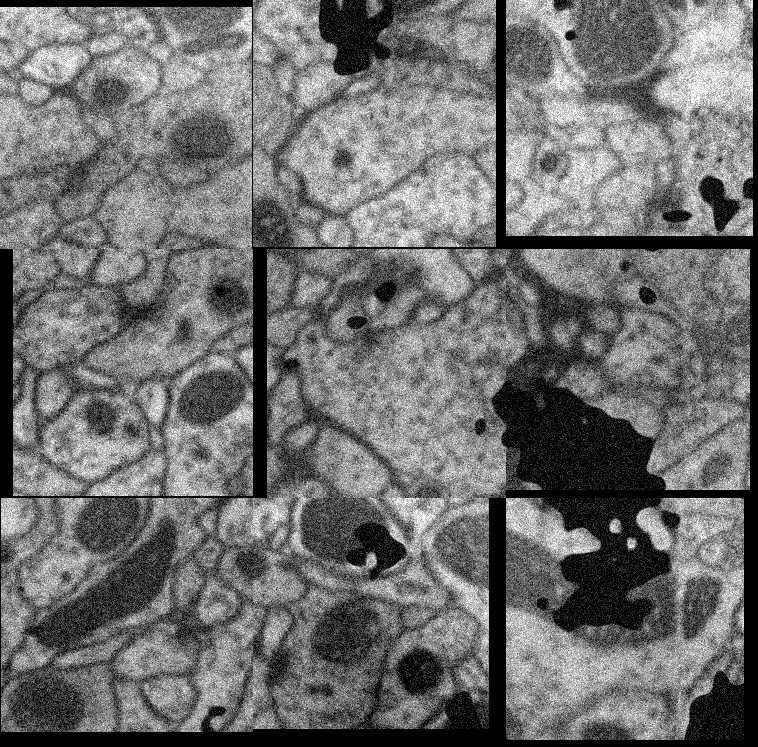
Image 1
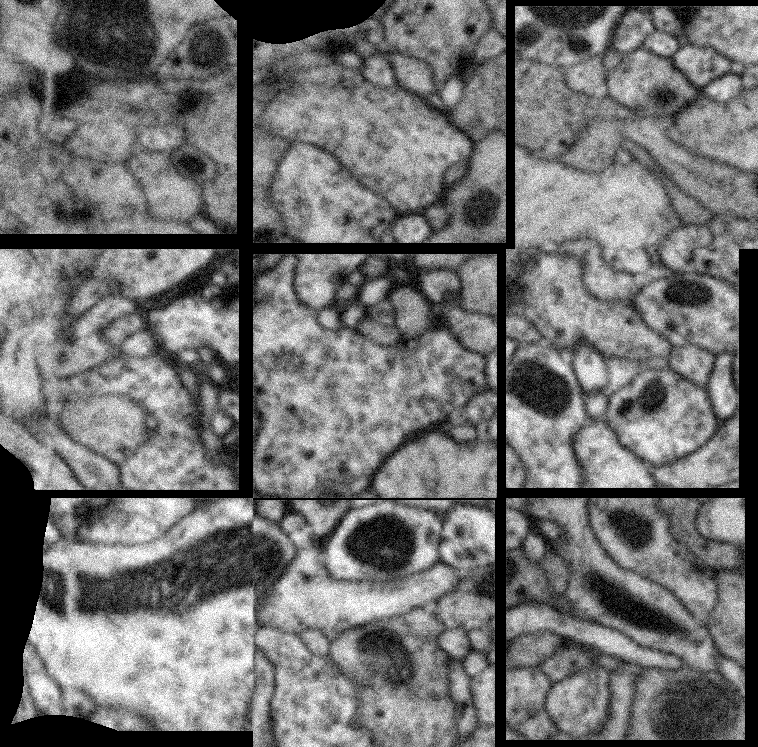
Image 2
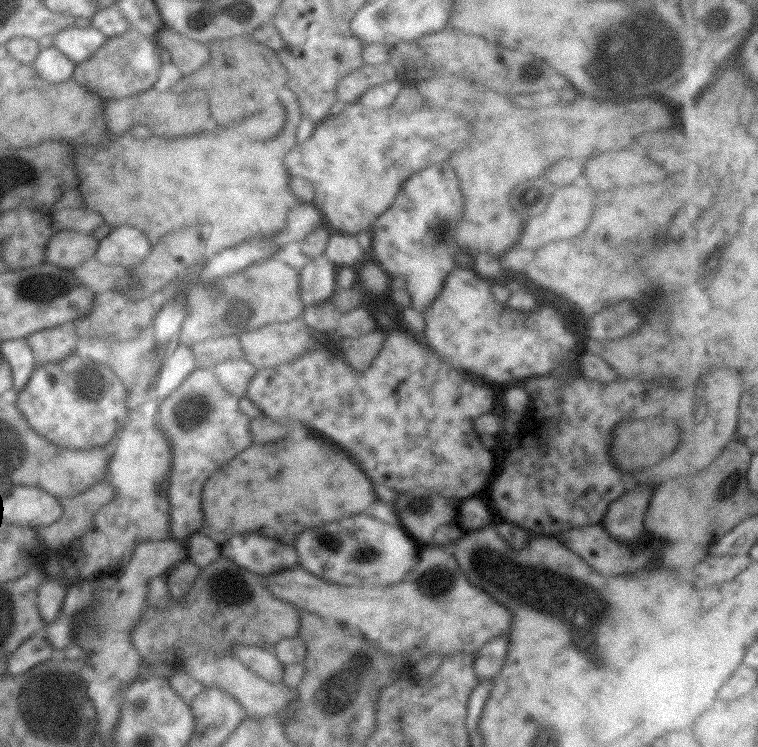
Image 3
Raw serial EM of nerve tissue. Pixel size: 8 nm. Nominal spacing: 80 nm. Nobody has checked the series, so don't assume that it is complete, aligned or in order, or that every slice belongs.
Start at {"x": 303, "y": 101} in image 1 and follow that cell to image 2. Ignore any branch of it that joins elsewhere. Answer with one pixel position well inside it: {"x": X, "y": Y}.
{"x": 417, "y": 76}

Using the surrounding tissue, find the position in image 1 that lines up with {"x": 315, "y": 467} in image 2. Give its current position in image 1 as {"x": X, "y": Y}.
{"x": 447, "y": 462}

